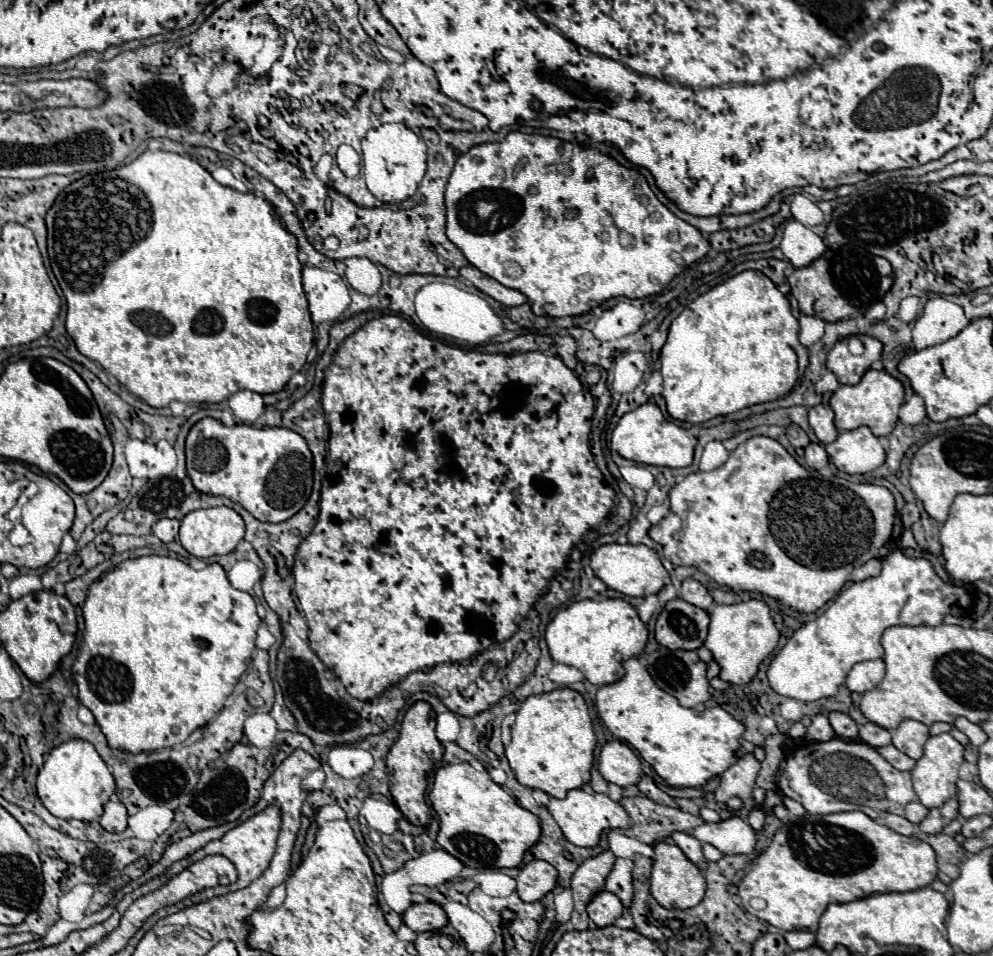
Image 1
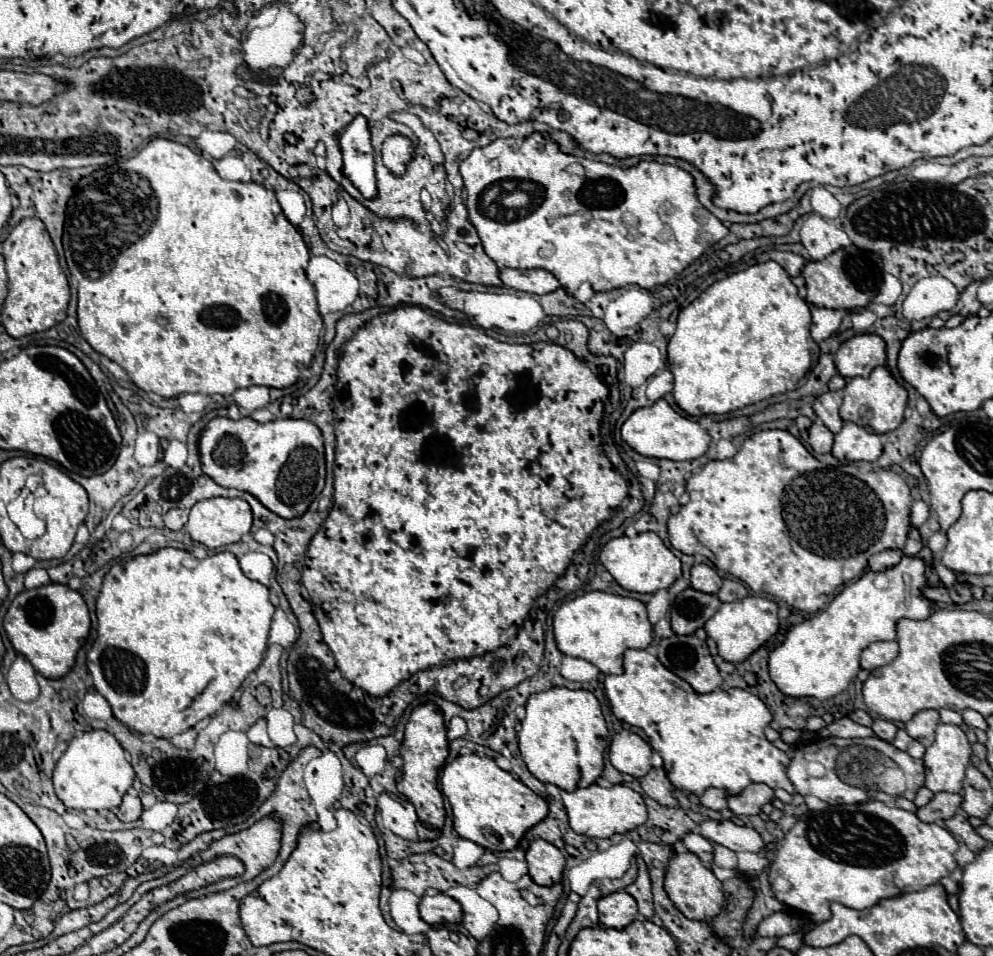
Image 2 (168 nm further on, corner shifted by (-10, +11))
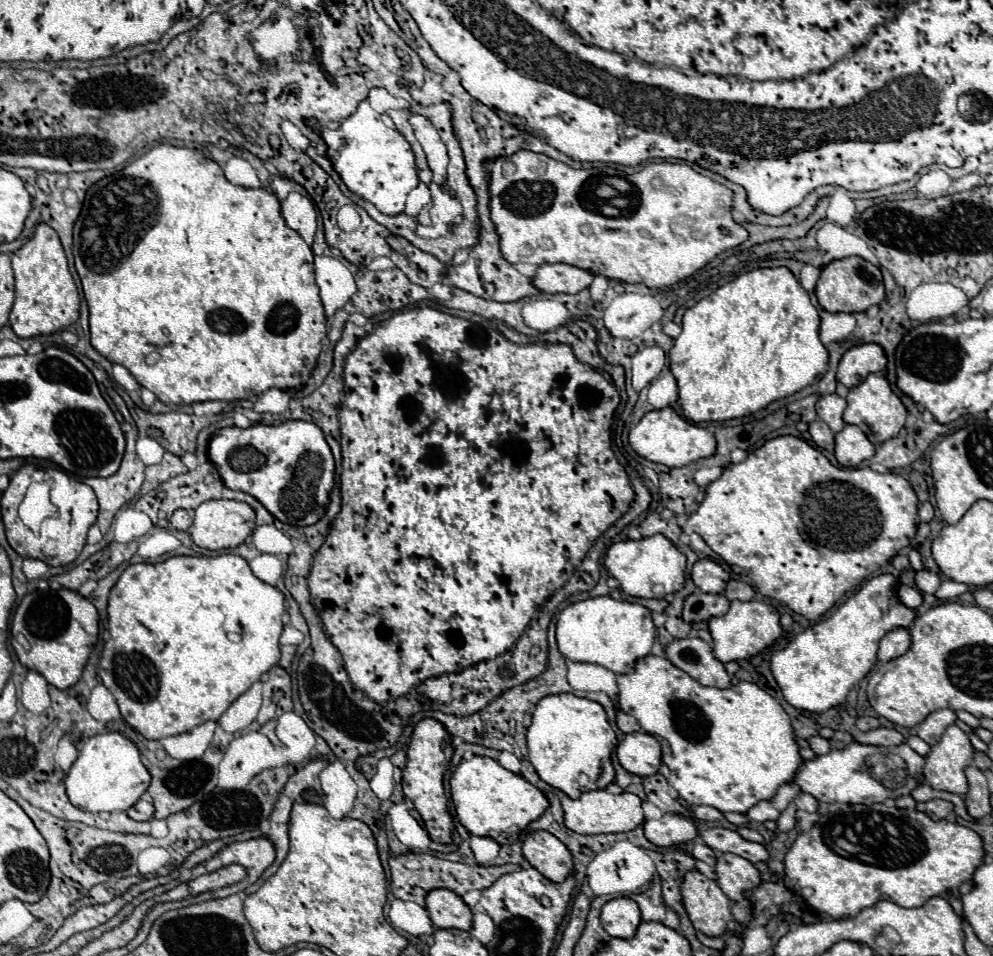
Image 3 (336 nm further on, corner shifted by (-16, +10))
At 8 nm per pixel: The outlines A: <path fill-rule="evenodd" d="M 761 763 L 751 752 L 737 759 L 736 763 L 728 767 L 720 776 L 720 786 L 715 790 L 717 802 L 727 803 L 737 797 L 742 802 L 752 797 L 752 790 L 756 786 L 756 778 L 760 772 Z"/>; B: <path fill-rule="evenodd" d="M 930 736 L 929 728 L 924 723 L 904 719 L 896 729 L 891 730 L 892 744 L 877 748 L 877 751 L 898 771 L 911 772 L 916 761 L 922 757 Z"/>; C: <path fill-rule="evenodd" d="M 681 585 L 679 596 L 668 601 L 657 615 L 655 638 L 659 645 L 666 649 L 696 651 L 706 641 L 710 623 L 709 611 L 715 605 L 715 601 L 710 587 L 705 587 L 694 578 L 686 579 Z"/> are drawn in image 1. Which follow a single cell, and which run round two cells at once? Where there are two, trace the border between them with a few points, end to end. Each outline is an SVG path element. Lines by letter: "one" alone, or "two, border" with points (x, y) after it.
A: one
B: two, border (892, 744), (904, 752), (915, 761)
C: two, border (678, 596), (693, 604), (708, 611)

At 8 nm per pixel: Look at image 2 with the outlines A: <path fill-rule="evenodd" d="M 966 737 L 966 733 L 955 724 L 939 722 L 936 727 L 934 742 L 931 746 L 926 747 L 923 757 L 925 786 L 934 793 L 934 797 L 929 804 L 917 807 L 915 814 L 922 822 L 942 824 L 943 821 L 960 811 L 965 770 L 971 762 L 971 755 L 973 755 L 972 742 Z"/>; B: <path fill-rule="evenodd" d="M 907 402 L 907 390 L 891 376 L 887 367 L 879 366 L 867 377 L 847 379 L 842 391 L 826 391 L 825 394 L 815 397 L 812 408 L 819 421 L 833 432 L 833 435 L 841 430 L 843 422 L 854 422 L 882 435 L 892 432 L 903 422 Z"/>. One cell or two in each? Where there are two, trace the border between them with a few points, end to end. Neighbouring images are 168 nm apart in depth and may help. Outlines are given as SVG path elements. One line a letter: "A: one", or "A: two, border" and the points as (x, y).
A: two, border (934, 793), (947, 791), (962, 795)
B: two, border (842, 391), (842, 402), (839, 406), (838, 414), (843, 421)

